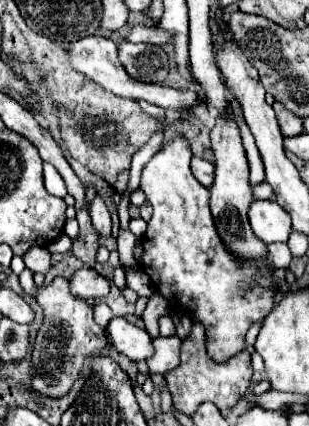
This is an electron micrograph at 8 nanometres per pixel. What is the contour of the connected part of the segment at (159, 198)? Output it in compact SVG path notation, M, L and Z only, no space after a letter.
M177 137L165 149L161 149L143 169L141 189L153 205L153 217L147 223L147 231L141 239L141 269L147 269L155 291L159 291L165 299L177 299L179 309L189 315L193 323L201 323L205 327L205 343L209 357L213 357L213 361L227 361L247 349L247 329L253 323L263 321L265 315L273 309L273 297L277 293L273 287L275 265L267 259L239 261L239 257L231 257L231 253L223 249L223 241L219 241L219 233L215 233L215 223L209 211L209 189L193 177L189 167L191 157L193 155L189 143L183 137Z

